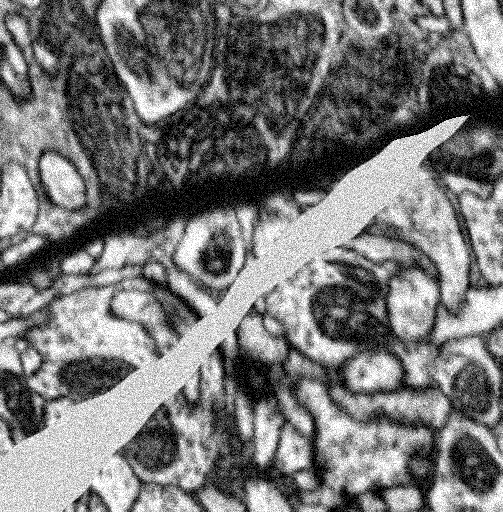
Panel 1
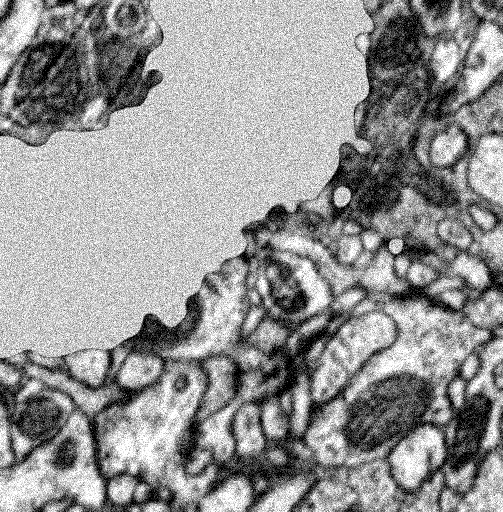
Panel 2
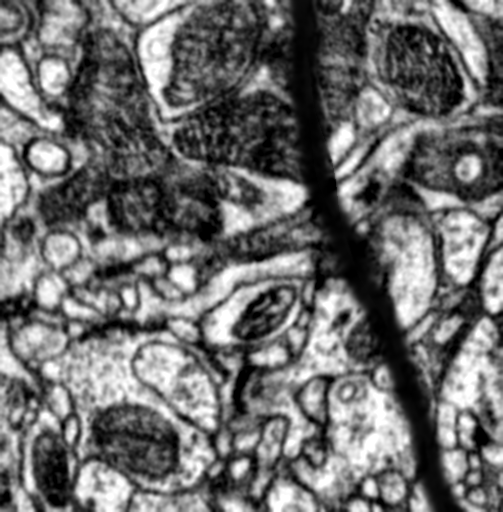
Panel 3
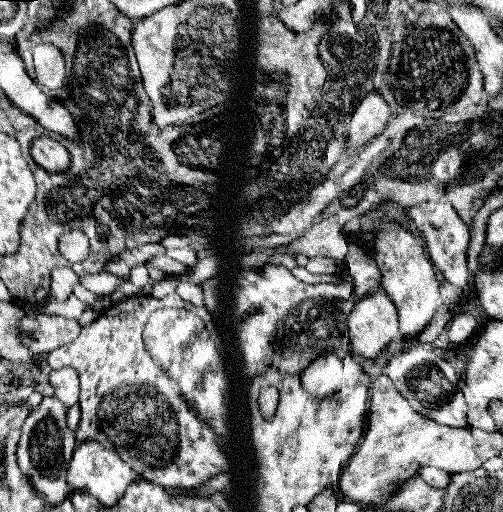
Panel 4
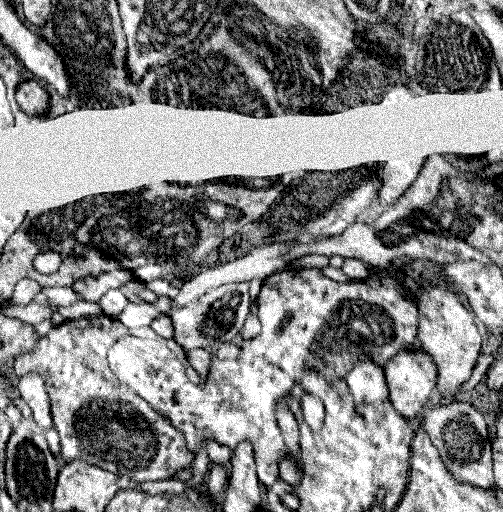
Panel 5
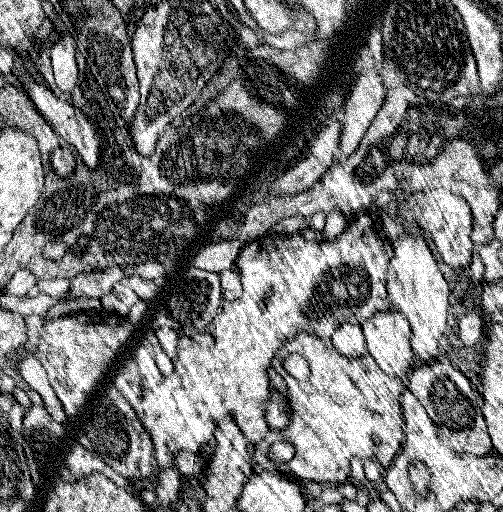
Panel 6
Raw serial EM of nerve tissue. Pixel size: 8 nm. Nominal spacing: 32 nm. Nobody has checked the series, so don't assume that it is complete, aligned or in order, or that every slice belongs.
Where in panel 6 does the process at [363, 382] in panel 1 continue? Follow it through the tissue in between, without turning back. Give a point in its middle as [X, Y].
[350, 342]

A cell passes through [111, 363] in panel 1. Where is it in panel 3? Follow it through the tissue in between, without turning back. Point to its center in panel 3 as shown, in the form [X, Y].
[122, 420]

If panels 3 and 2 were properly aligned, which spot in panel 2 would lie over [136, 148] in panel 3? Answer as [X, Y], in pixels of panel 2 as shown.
[376, 140]

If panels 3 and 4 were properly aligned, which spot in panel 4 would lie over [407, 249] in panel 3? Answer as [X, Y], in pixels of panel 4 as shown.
[398, 246]

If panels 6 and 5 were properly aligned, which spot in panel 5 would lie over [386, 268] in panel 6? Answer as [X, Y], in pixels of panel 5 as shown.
[413, 317]

